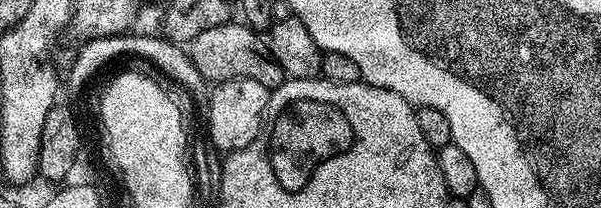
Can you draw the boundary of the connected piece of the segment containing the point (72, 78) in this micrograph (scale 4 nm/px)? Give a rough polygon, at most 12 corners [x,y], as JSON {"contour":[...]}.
{"contour":[[134,33],[84,42],[60,78],[56,105],[70,108],[87,83],[123,55],[147,59],[194,97],[210,84],[167,38]]}

